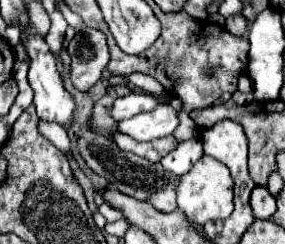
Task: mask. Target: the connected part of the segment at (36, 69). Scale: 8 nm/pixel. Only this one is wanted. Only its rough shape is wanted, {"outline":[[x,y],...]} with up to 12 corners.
{"outline":[[31,35],[29,85],[37,117],[69,127],[75,99],[43,37]]}

